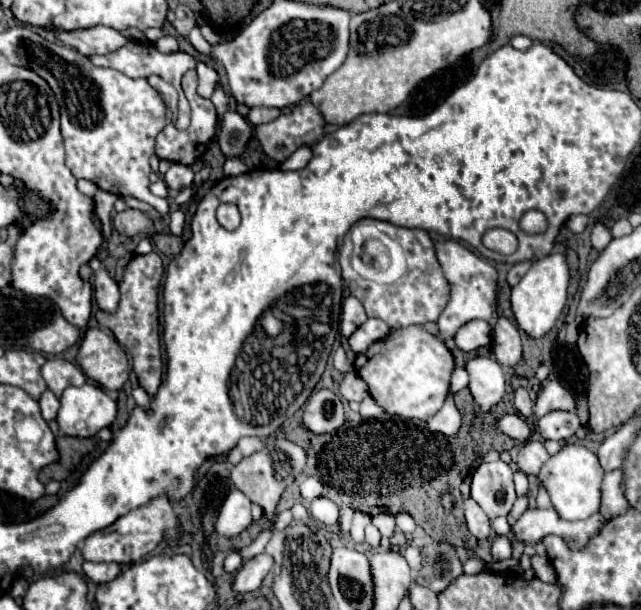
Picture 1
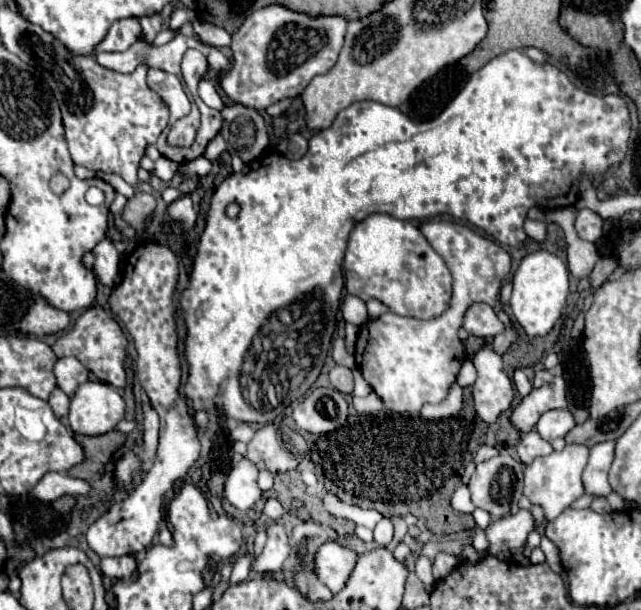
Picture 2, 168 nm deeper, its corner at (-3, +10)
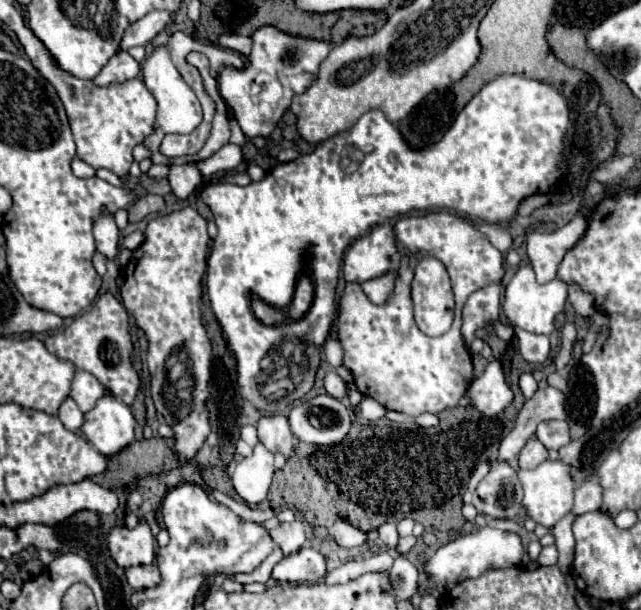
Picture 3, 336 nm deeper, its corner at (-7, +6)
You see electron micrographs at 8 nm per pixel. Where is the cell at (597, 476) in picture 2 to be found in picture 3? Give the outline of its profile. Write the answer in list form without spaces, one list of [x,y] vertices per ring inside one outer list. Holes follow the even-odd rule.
[[[595,476],[585,480],[575,490],[573,502],[575,502],[573,508],[571,508],[573,516],[581,516],[581,514],[587,514],[587,512],[599,510],[601,508],[601,486],[599,486],[599,480]]]

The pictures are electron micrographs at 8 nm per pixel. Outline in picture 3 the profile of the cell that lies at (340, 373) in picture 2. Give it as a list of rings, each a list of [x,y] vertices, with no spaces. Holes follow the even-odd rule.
[[[327,372],[325,374],[325,390],[329,396],[337,398],[337,400],[345,400],[347,398],[347,388],[345,388],[345,382],[335,374],[335,372]]]

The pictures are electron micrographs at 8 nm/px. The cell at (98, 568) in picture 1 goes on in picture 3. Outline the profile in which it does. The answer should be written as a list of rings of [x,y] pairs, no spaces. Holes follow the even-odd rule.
[[[151,564],[151,566],[135,566],[135,568],[129,568],[125,574],[127,574],[127,582],[135,590],[155,588],[155,586],[159,586],[159,580],[161,580],[157,564]]]

